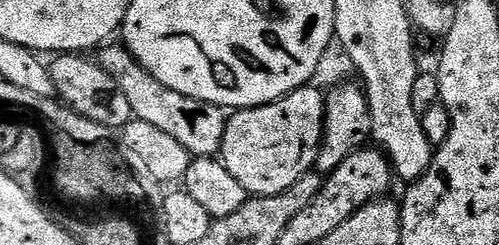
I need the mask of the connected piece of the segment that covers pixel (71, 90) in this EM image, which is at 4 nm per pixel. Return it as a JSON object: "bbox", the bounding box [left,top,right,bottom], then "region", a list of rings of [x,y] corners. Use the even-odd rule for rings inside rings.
{"bbox":[48,53,133,129],"region":[[[60,53],[55,56],[56,60],[48,63],[48,72],[54,81],[56,99],[64,102],[72,111],[77,111],[84,119],[97,123],[100,127],[113,127],[119,129],[127,125],[133,119],[130,109],[130,100],[126,93],[118,89],[114,77],[102,69],[102,65],[95,58],[84,53]]]}

